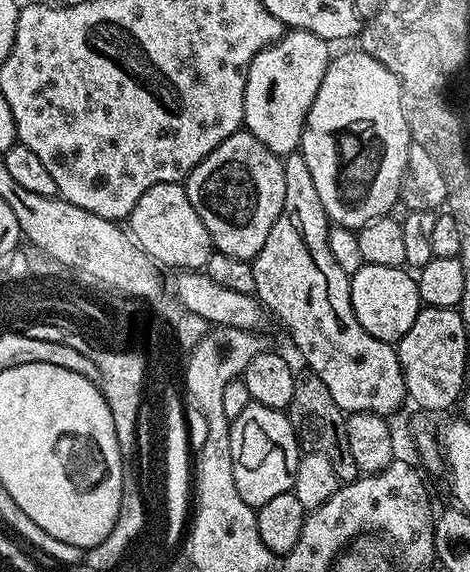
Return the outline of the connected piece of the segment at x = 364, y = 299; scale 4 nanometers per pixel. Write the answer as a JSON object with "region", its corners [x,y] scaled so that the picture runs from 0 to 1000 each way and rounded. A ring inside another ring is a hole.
{"region":[[[772,460],[770,469],[745,484],[745,497],[747,531],[757,556],[791,591],[836,603],[860,584],[868,584],[877,563],[885,563],[885,549],[900,537],[900,528],[889,519],[887,488],[862,467],[836,469]]]}

